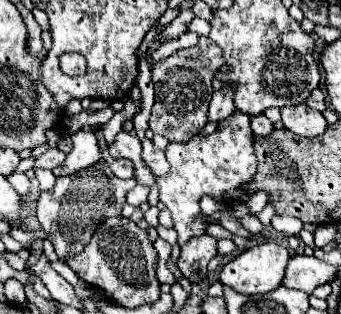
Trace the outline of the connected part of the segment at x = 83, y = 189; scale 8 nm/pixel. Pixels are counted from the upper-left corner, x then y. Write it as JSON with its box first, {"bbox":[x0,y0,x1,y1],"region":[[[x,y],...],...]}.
{"bbox":[37,161,135,261],"region":[[[99,161],[89,169],[81,169],[81,173],[59,177],[53,189],[43,191],[37,199],[37,219],[47,231],[59,259],[65,261],[69,253],[77,253],[79,249],[83,249],[99,223],[109,217],[121,217],[121,209],[127,203],[125,195],[133,187],[135,179],[121,181],[119,177],[115,177],[109,165],[105,165],[105,161]]]}

